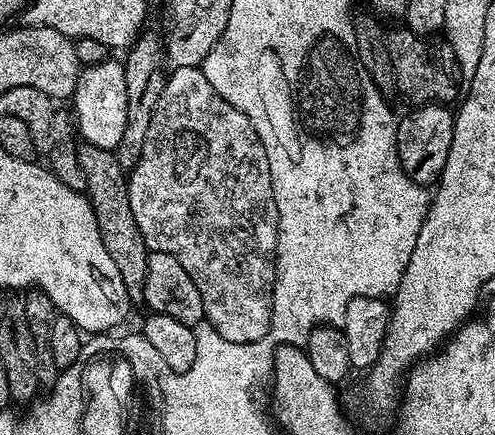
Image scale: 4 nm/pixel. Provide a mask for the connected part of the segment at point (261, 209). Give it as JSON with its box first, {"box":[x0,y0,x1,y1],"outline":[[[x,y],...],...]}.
{"box":[127,65,279,343],"outline":[[[180,65],[170,70],[165,87],[161,91],[161,99],[157,99],[157,107],[153,111],[153,120],[149,123],[149,132],[145,135],[145,147],[137,159],[134,169],[130,170],[127,182],[129,191],[129,207],[133,207],[133,219],[137,219],[137,227],[141,227],[141,235],[145,235],[148,250],[156,253],[168,253],[189,271],[193,283],[197,283],[197,291],[201,291],[203,300],[203,316],[226,341],[233,343],[253,343],[260,341],[271,330],[271,294],[275,279],[275,248],[279,238],[279,212],[273,199],[273,183],[269,175],[269,159],[253,123],[238,109],[233,107],[217,91],[213,91],[213,83],[205,79],[202,68]]]}

